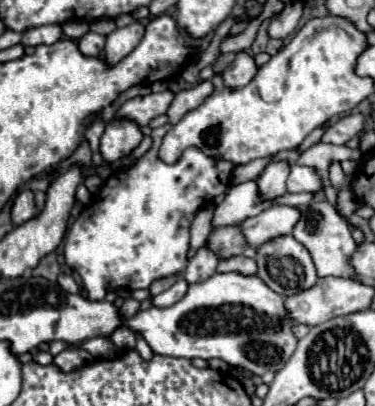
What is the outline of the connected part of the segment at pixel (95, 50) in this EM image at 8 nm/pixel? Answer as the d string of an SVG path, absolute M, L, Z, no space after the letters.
M89 31L79 39L79 49L83 55L99 57L99 55L103 55L103 47L105 47L105 35Z

